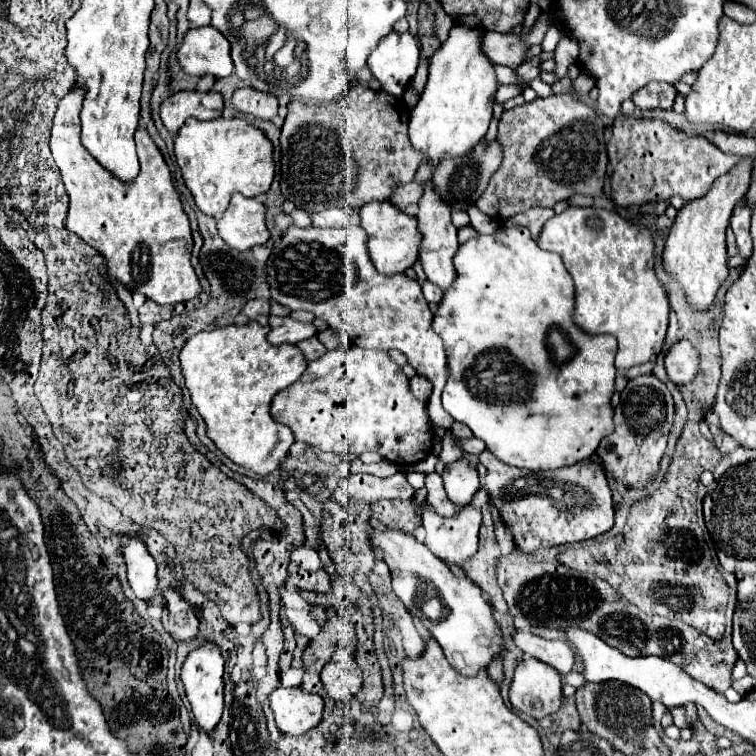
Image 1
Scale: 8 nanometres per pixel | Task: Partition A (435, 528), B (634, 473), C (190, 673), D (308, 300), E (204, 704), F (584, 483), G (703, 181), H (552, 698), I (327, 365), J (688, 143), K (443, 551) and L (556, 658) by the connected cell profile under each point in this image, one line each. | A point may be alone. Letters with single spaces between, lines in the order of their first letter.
A K
B
C E
D
F
G J
H
I
L

